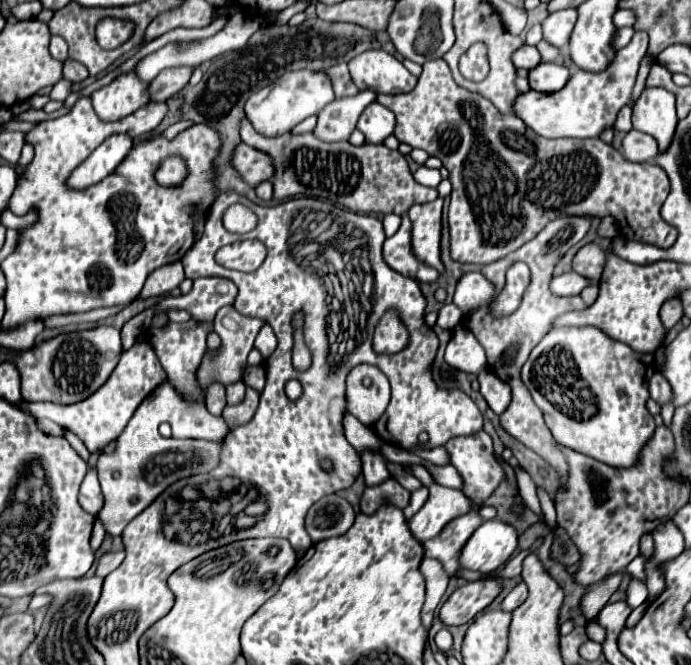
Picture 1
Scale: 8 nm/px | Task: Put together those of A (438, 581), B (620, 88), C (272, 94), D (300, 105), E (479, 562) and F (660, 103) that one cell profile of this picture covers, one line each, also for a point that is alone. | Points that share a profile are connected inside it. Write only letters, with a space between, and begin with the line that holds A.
A
B
C D
E
F

